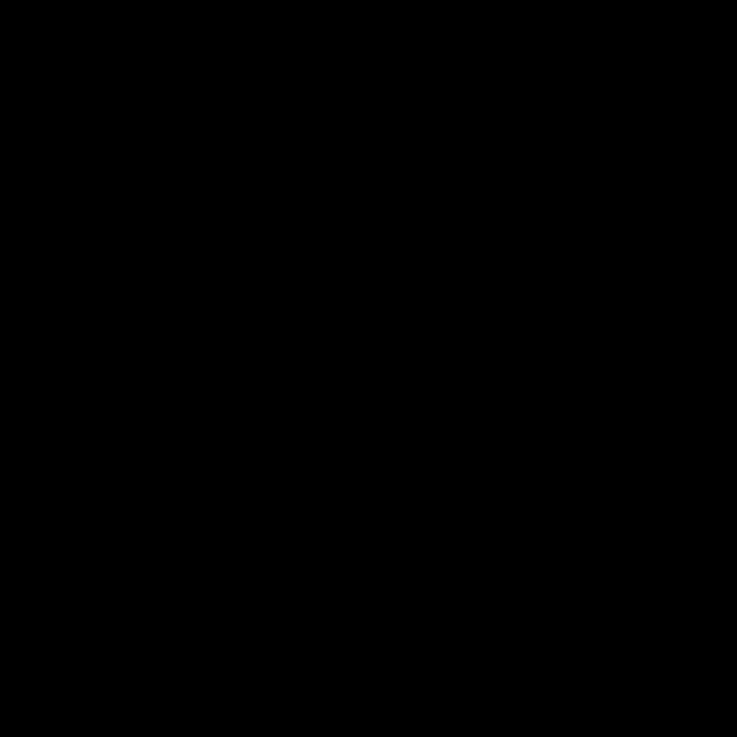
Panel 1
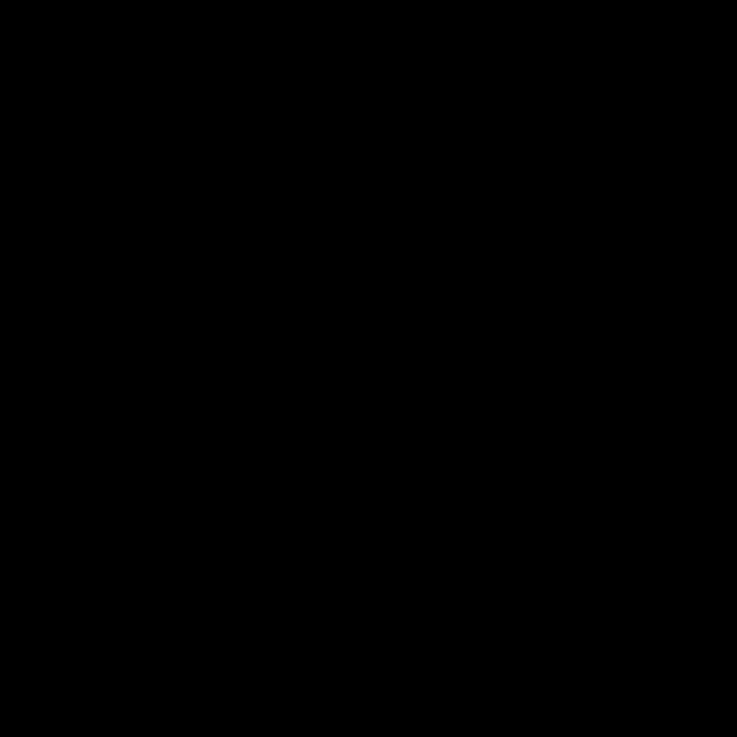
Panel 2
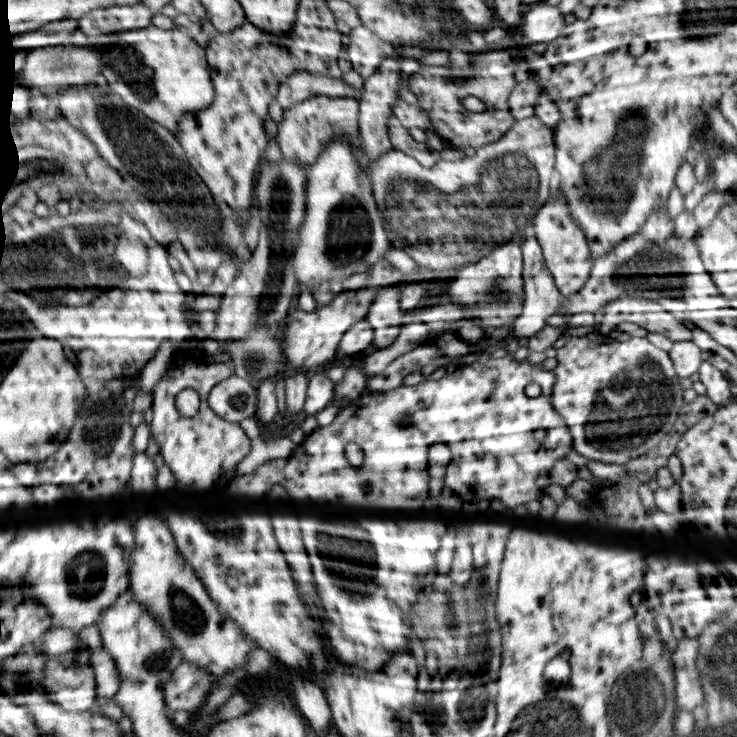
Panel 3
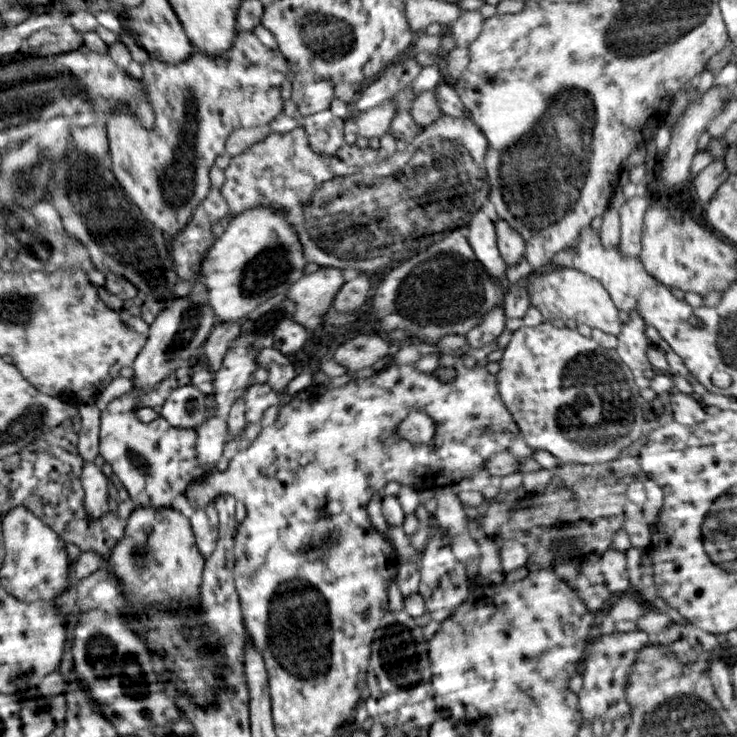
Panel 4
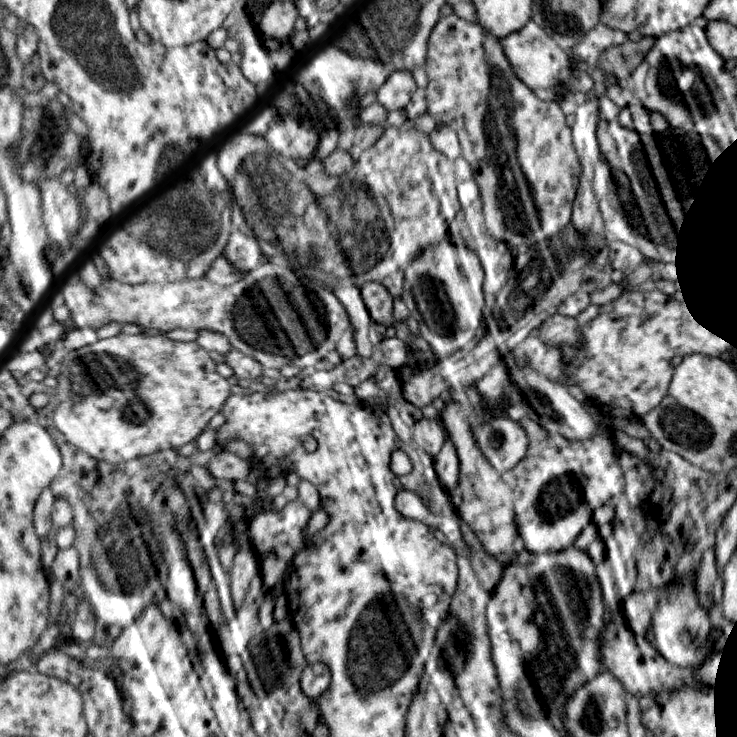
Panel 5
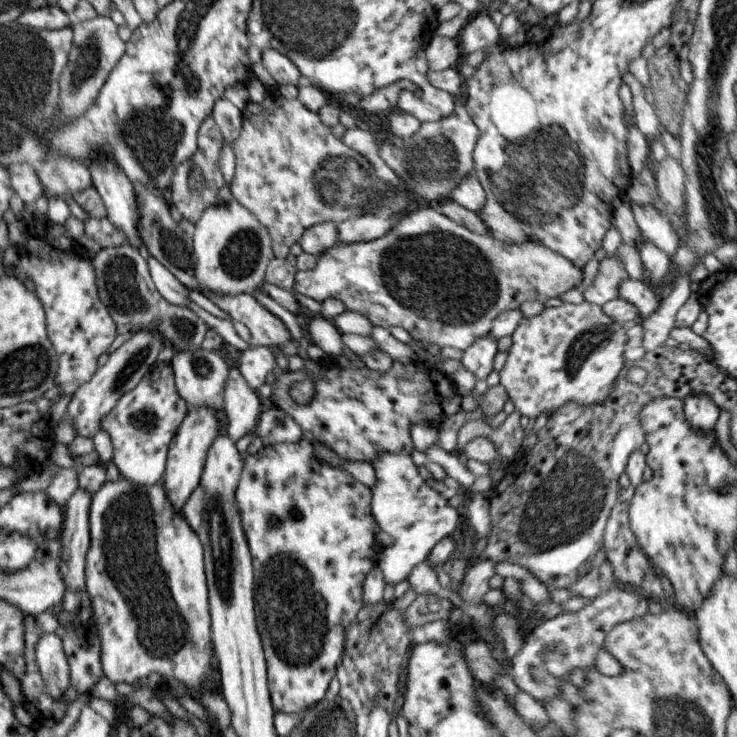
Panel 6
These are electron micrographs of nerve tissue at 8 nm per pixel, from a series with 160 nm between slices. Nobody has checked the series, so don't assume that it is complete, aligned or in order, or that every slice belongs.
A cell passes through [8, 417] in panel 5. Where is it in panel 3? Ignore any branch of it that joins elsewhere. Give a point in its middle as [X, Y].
[719, 389]

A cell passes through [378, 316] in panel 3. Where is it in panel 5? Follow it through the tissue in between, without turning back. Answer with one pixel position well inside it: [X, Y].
[379, 305]

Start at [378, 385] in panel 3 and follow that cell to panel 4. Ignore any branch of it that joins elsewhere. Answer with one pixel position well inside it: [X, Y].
[362, 351]

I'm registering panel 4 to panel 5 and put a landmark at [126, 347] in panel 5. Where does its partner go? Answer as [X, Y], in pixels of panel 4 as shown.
[562, 337]

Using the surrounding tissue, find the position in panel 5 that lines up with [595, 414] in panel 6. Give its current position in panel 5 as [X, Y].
[109, 448]

